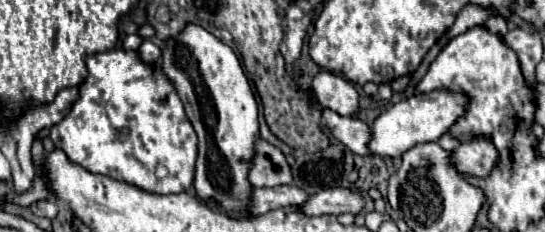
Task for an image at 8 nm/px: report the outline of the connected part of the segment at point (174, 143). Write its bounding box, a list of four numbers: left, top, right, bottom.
[50,48,198,192]

